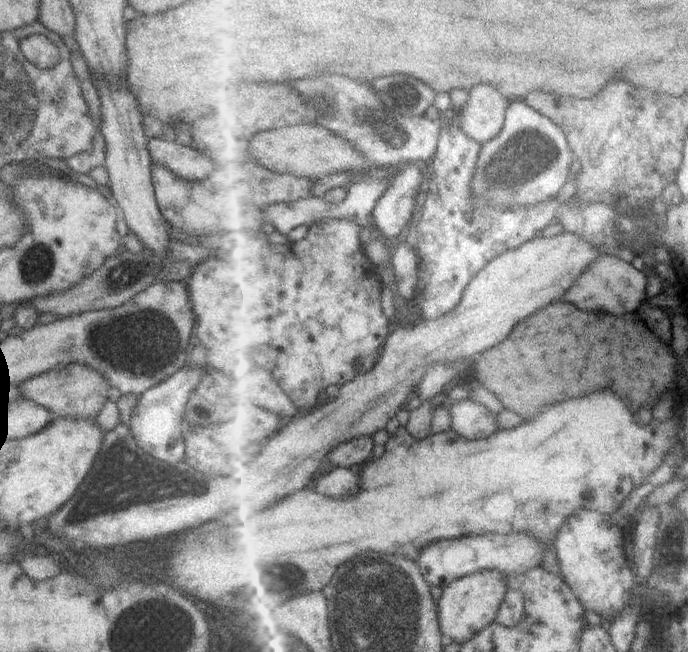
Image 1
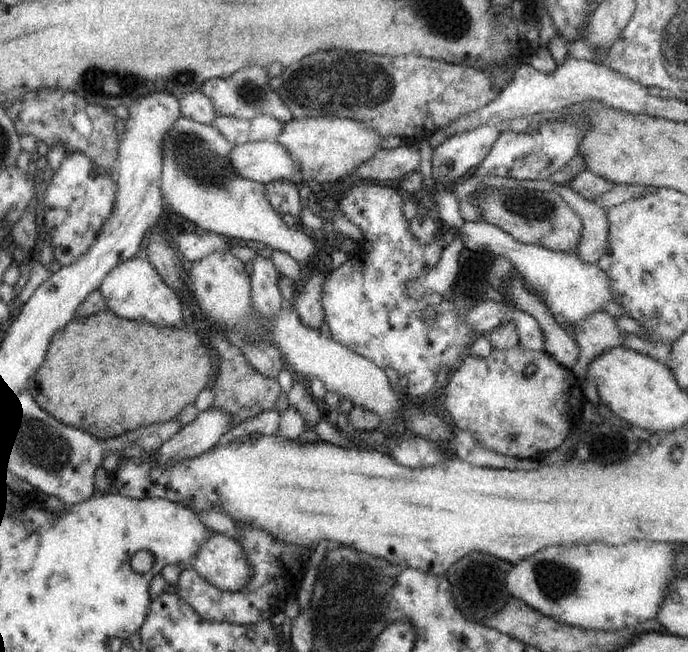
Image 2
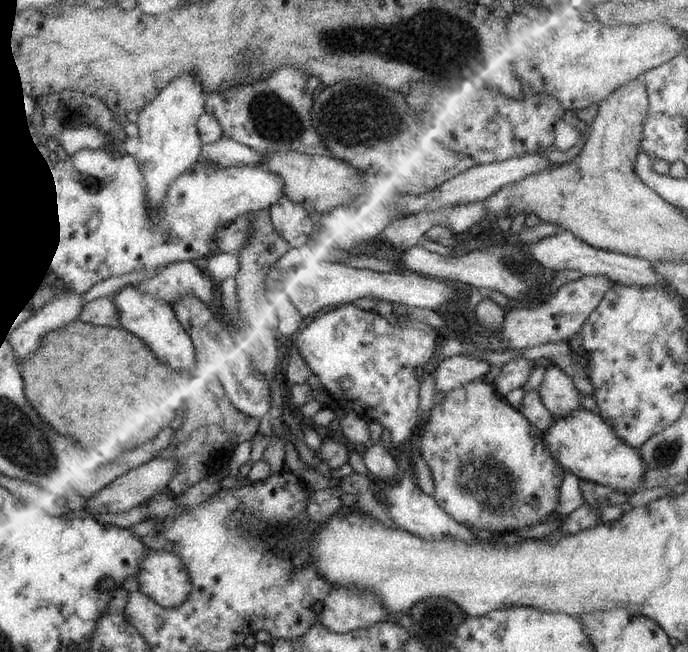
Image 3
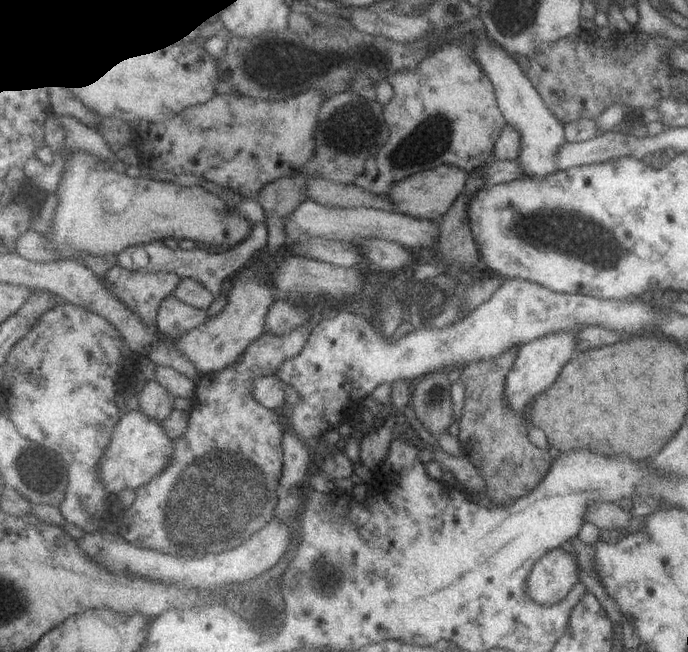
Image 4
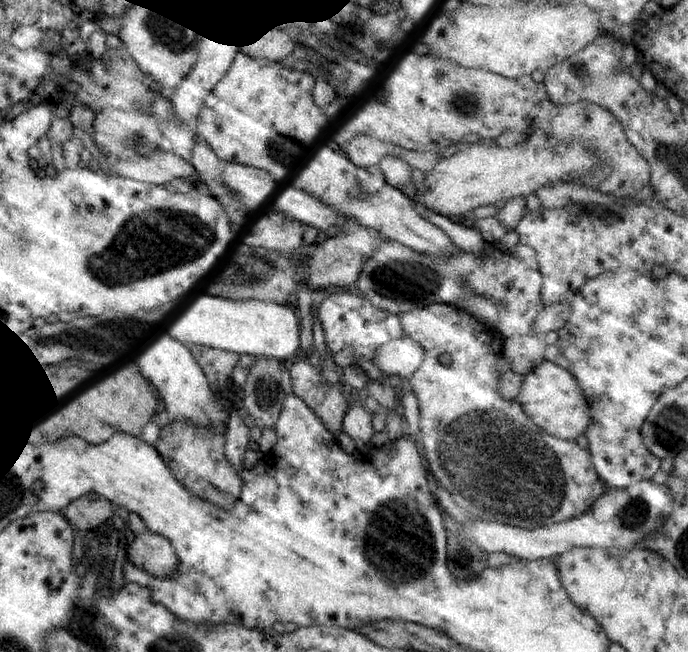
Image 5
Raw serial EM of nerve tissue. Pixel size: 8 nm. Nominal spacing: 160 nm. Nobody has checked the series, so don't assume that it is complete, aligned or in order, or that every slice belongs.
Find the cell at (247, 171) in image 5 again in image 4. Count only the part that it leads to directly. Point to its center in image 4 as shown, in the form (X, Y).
(429, 195)

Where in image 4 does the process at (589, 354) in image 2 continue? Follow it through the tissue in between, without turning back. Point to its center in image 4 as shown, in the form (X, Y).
(154, 399)

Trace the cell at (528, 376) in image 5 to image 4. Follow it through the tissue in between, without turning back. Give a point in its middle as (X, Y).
(141, 449)

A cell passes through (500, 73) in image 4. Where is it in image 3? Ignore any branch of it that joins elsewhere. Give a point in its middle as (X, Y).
(170, 142)

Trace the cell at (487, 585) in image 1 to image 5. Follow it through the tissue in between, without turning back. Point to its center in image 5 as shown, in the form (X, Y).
(151, 553)

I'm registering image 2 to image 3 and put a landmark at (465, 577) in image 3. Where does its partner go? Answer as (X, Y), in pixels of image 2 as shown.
(498, 515)

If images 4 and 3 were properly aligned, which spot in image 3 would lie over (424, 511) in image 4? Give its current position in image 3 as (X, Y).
(277, 500)

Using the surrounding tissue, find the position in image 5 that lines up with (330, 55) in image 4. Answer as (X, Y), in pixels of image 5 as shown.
(370, 53)

